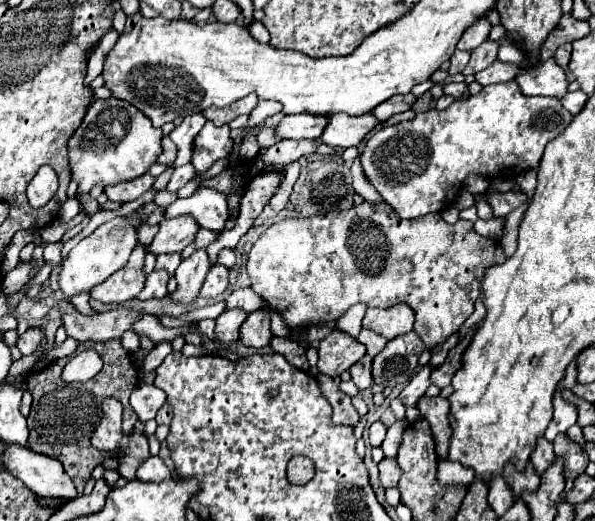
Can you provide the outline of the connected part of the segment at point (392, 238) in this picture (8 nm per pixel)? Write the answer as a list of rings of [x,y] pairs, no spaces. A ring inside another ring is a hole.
[[[364,201],[342,213],[326,213],[310,219],[284,219],[268,227],[252,245],[246,269],[252,281],[250,287],[282,313],[282,319],[290,329],[336,321],[356,303],[368,307],[406,303],[418,317],[416,333],[426,347],[432,349],[456,333],[472,315],[482,273],[486,273],[490,265],[500,265],[502,261],[504,251],[500,243],[478,235],[470,221],[460,219],[454,225],[448,225],[438,213],[408,221],[398,217],[386,203]]]

